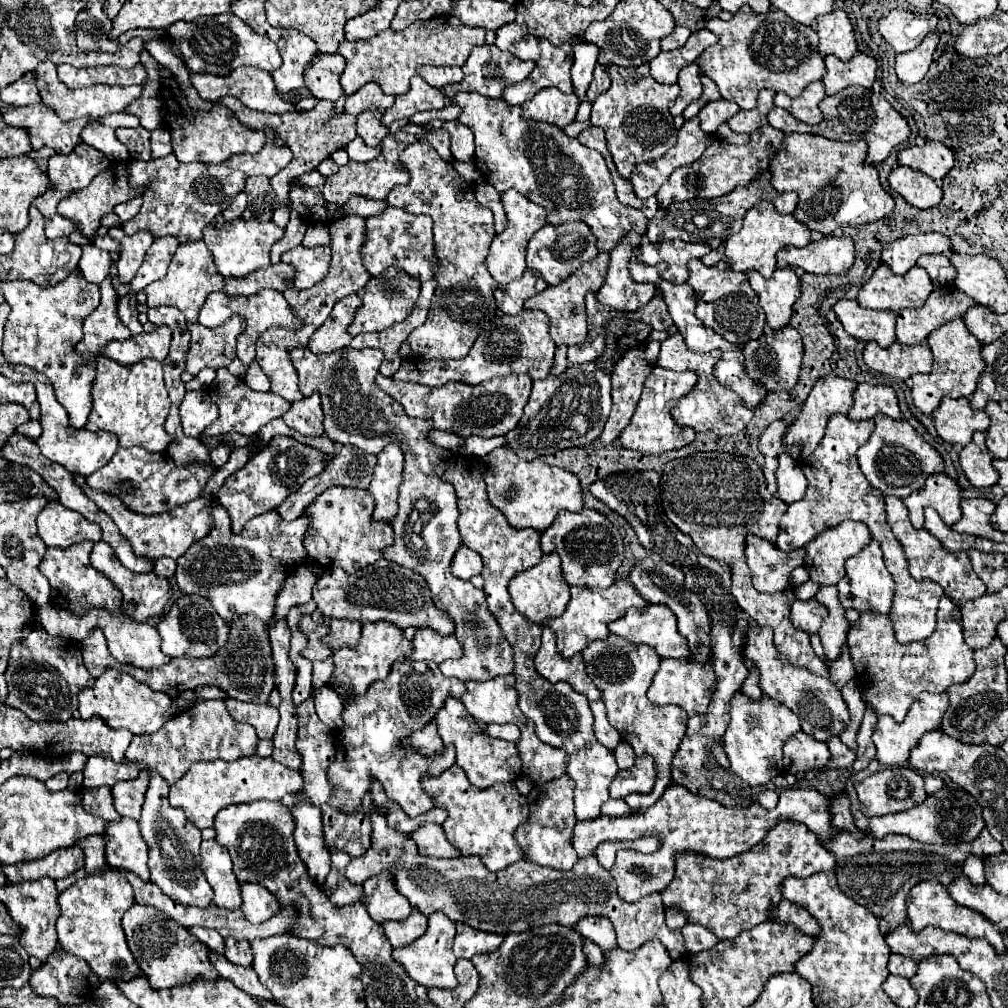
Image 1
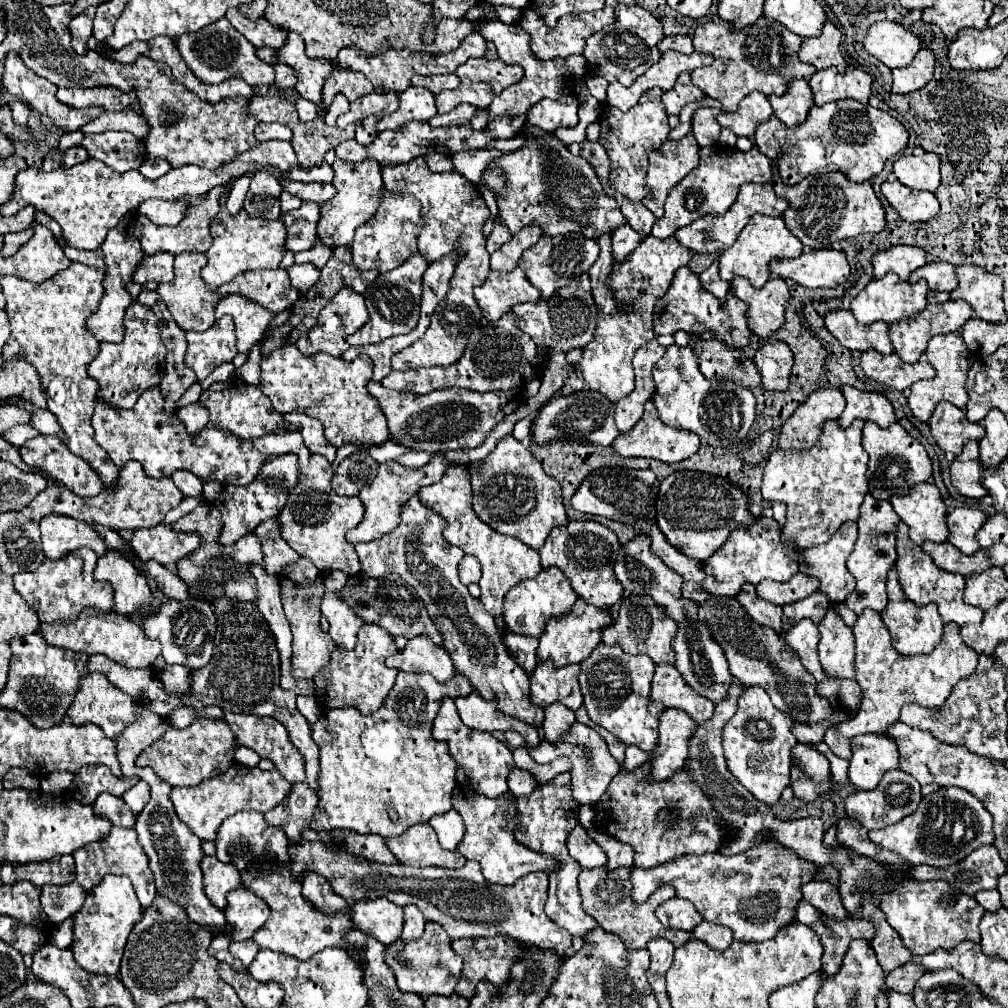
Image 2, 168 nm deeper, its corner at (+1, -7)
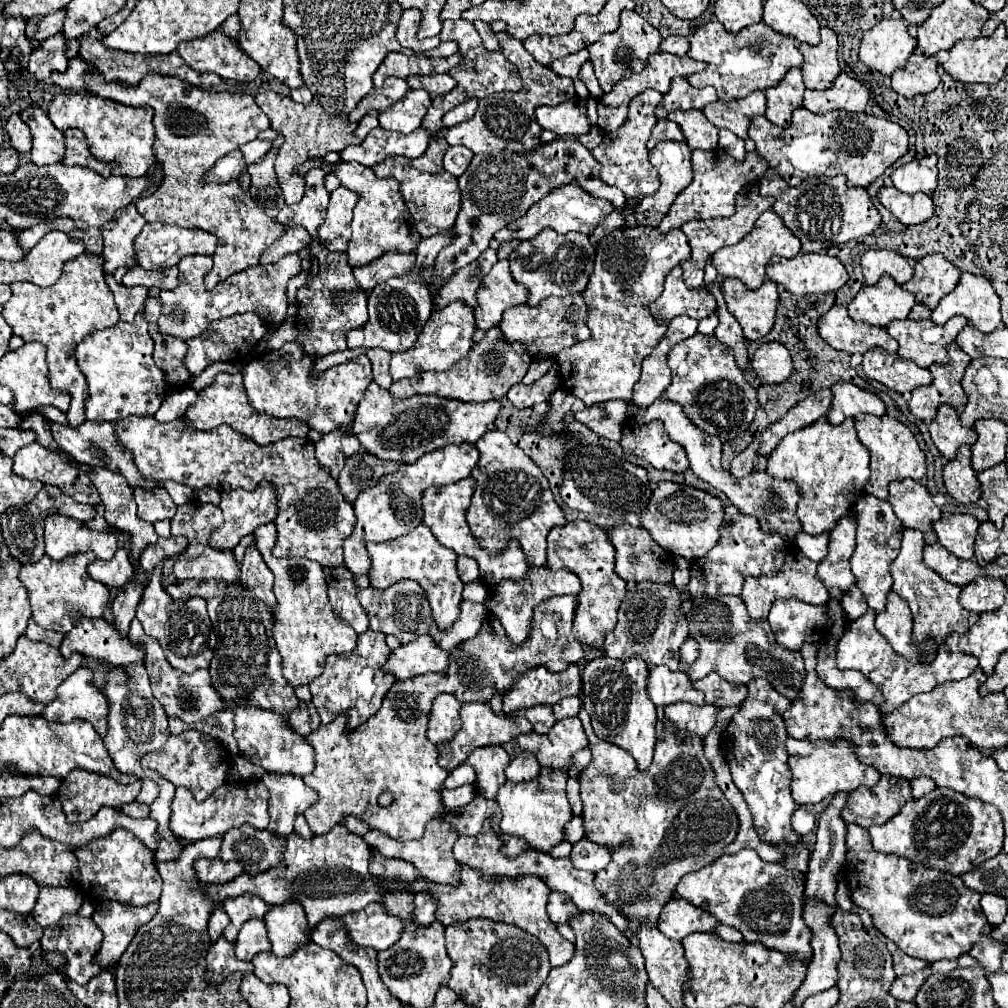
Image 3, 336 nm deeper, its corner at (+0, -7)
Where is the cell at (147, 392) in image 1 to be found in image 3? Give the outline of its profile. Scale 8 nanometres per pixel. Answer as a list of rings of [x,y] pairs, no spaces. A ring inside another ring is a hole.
[[[128,416],[116,420],[114,434],[116,440],[134,454],[138,472],[148,480],[174,480],[194,490],[210,486],[218,492],[234,488],[254,490],[262,478],[272,482],[278,492],[278,516],[274,520],[278,536],[272,554],[276,558],[304,556],[316,560],[324,568],[344,564],[342,540],[354,530],[354,508],[340,494],[338,482],[320,468],[310,438],[284,438],[260,446],[230,426],[218,426],[204,432],[186,422],[186,418],[162,424],[154,416]]]

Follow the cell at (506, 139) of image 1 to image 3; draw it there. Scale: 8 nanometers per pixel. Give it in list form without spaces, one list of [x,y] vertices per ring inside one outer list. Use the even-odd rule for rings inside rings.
[[[566,184],[548,194],[548,204],[534,204],[520,220],[514,220],[512,224],[508,224],[508,228],[512,228],[512,238],[516,238],[516,240],[530,240],[546,228],[552,228],[560,234],[576,230],[576,232],[590,236],[596,230],[596,226],[600,224],[600,220],[604,220],[604,216],[608,216],[608,212],[612,212],[612,208],[614,208],[614,204],[594,198],[592,194],[584,192],[584,188],[580,188],[580,184]]]

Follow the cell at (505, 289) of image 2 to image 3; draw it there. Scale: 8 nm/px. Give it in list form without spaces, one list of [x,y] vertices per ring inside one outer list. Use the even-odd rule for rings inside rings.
[[[498,260],[476,290],[476,300],[476,326],[486,332],[488,328],[500,324],[502,312],[506,308],[524,304],[528,300],[528,290],[522,284],[516,284],[516,280],[512,280],[508,260]]]

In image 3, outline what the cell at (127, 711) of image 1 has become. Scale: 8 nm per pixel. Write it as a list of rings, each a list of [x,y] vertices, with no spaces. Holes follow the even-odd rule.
[[[78,668],[58,688],[58,698],[44,708],[42,716],[54,722],[72,722],[74,718],[88,720],[104,738],[108,734],[108,702],[102,690],[94,684],[90,668]]]

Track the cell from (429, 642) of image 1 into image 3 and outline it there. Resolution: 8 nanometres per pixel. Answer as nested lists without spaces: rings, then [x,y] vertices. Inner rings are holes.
[[[420,636],[392,650],[384,668],[398,680],[408,680],[426,672],[444,672],[444,668],[448,668],[448,652],[438,648],[430,636]]]

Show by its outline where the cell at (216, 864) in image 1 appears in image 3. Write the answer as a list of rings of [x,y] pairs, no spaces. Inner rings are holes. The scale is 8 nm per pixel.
[[[198,858],[194,860],[194,870],[202,884],[226,884],[244,872],[238,862],[222,862],[220,858]]]

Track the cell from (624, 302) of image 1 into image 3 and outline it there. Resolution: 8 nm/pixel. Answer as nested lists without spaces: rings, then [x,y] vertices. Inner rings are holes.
[[[652,88],[648,92],[642,92],[640,96],[636,96],[636,100],[632,100],[632,104],[630,104],[628,120],[618,128],[616,138],[610,134],[602,140],[602,144],[598,148],[592,150],[594,158],[602,164],[600,178],[608,186],[620,188],[626,194],[626,204],[632,204],[632,208],[628,208],[628,216],[624,216],[626,228],[636,226],[634,210],[636,210],[636,204],[640,204],[640,198],[652,196],[652,192],[658,192],[658,188],[660,188],[658,172],[656,172],[656,168],[652,168],[652,164],[648,160],[648,148],[646,148],[650,132],[658,124],[658,118],[656,118],[654,112],[660,106],[660,102],[662,102],[662,94],[652,90]]]

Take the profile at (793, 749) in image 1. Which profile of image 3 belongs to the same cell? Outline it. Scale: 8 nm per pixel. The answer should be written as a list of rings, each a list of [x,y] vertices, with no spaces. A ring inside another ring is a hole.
[[[848,824],[844,876],[848,880],[852,902],[856,902],[864,910],[868,910],[872,914],[874,926],[908,956],[922,958],[928,964],[942,960],[942,958],[956,960],[960,954],[970,952],[972,944],[984,936],[986,920],[984,920],[984,912],[980,908],[980,894],[978,892],[966,888],[958,876],[952,876],[948,872],[926,868],[922,864],[914,864],[914,862],[910,862],[902,856],[896,856],[896,854],[876,852],[872,848],[868,830],[860,828],[858,824]]]

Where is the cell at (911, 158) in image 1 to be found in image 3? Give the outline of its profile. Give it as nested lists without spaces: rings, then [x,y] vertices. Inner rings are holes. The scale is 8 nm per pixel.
[[[932,154],[932,156],[924,156],[924,158],[914,158],[912,162],[906,162],[900,168],[896,168],[890,178],[900,192],[932,194],[938,184],[936,156]]]

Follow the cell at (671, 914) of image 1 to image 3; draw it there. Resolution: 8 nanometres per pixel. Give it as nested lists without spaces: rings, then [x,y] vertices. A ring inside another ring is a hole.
[[[672,898],[660,914],[658,930],[672,940],[682,940],[692,932],[712,932],[716,924],[718,920],[710,912],[688,904],[688,900]]]

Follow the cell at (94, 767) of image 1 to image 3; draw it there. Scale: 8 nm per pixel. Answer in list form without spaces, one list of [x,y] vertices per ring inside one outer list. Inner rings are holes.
[[[76,768],[76,772],[70,772],[70,776],[66,776],[62,780],[56,796],[64,806],[68,822],[84,822],[84,820],[90,820],[102,806],[120,808],[122,804],[132,802],[138,796],[138,792],[140,792],[140,780],[136,780],[132,784],[120,784],[120,782],[112,780],[110,776],[96,776],[94,772],[84,772],[84,770]]]

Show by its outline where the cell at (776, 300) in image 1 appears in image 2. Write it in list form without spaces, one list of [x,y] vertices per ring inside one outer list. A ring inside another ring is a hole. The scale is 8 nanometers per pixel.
[[[743,278],[731,280],[735,298],[747,304],[747,322],[755,336],[767,338],[783,324],[783,312],[789,300],[789,288],[779,278],[769,278],[763,288],[753,288]]]

